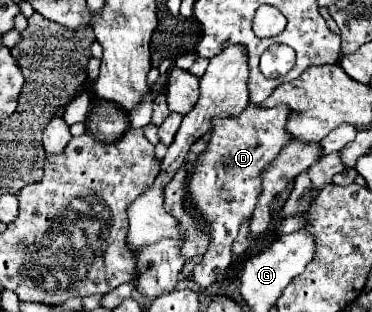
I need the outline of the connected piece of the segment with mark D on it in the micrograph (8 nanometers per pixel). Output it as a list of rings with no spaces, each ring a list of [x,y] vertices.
[[[248,104],[248,108],[240,116],[218,118],[214,122],[208,150],[200,154],[194,174],[188,182],[188,206],[194,206],[198,210],[212,234],[208,252],[192,272],[192,280],[200,288],[208,288],[216,280],[216,276],[228,268],[232,256],[232,240],[236,238],[240,224],[250,220],[254,212],[256,198],[260,194],[260,172],[288,144],[290,134],[284,126],[290,114],[292,112],[288,110],[288,106],[260,108],[256,104]]]

